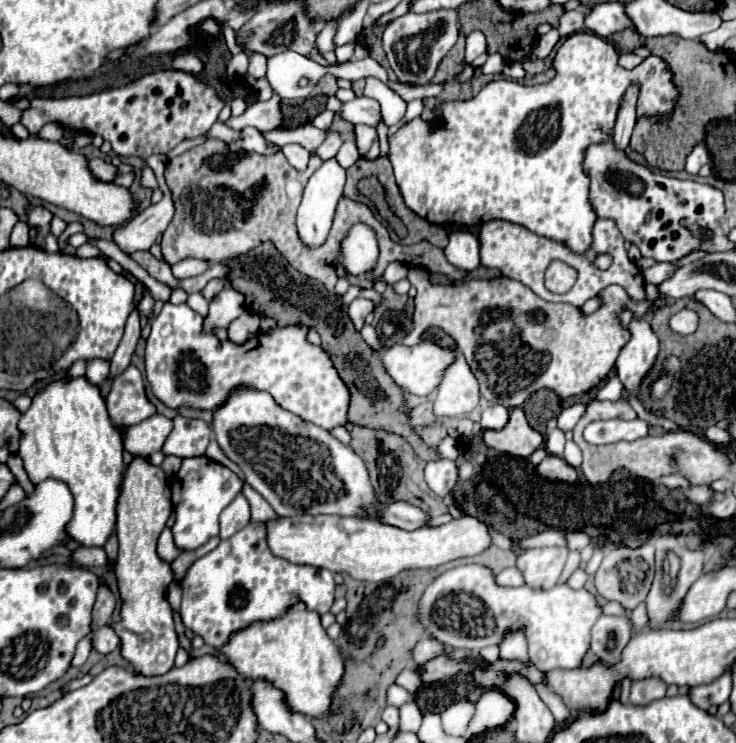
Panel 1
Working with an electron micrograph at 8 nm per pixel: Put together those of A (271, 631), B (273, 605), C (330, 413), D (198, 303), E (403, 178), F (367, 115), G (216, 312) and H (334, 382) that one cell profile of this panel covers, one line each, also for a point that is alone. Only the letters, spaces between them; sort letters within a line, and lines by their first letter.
A
B
C H
D
E
F
G

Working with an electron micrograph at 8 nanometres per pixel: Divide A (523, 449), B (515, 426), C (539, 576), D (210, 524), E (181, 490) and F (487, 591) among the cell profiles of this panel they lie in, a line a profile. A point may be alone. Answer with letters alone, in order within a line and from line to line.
A B
C
D E
F

